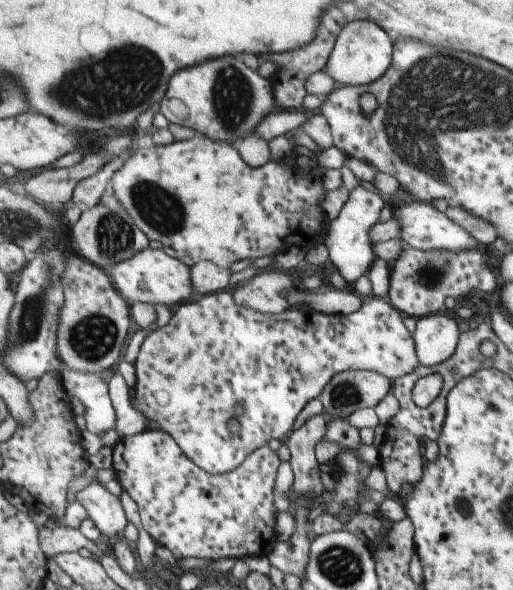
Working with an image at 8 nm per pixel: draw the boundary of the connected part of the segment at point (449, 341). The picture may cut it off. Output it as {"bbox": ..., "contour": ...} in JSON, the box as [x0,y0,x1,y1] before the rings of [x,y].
{"bbox":[413,314,460,365],"contour":[[[448,314],[419,318],[413,331],[420,364],[440,365],[450,359],[459,345],[460,329]]]}

